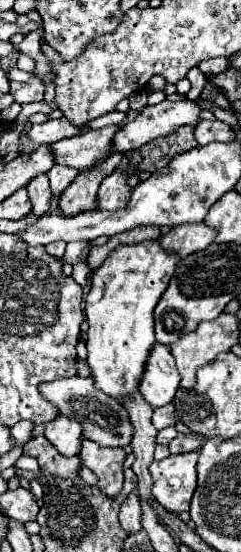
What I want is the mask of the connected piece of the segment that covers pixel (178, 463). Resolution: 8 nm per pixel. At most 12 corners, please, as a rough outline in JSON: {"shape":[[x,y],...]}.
{"shape":[[198,453],[150,465],[152,495],[172,513],[190,509]]}

